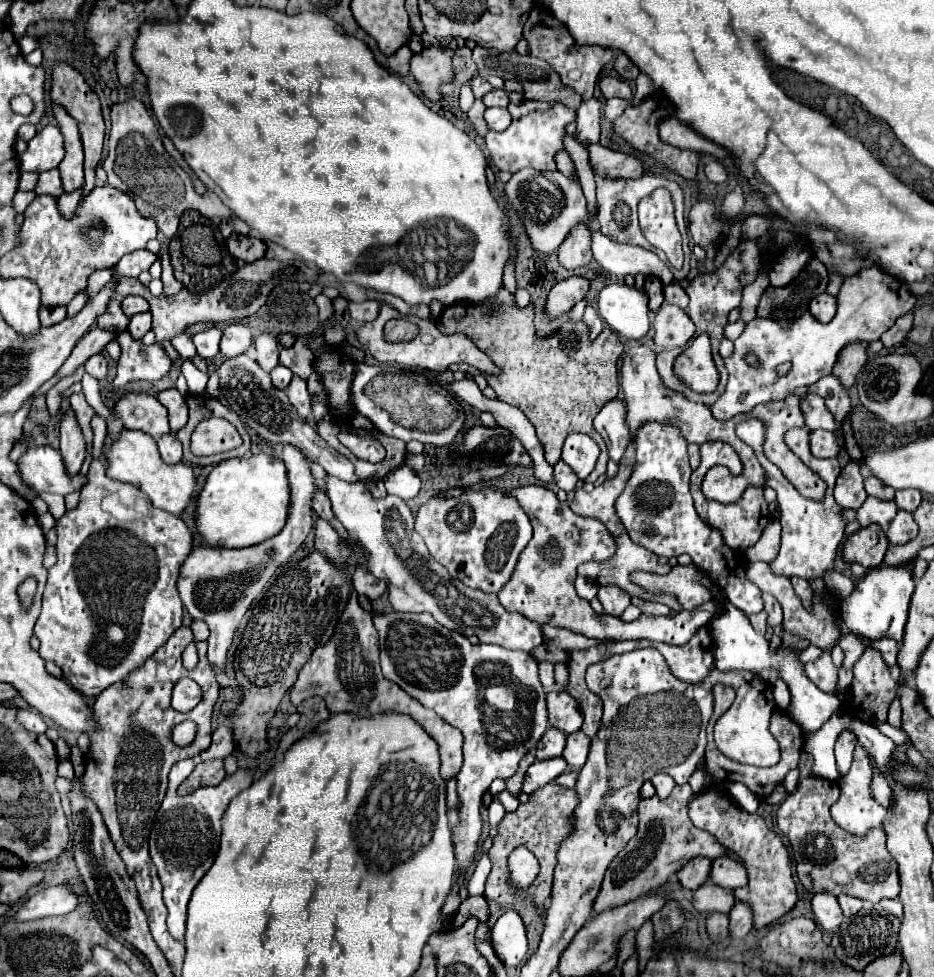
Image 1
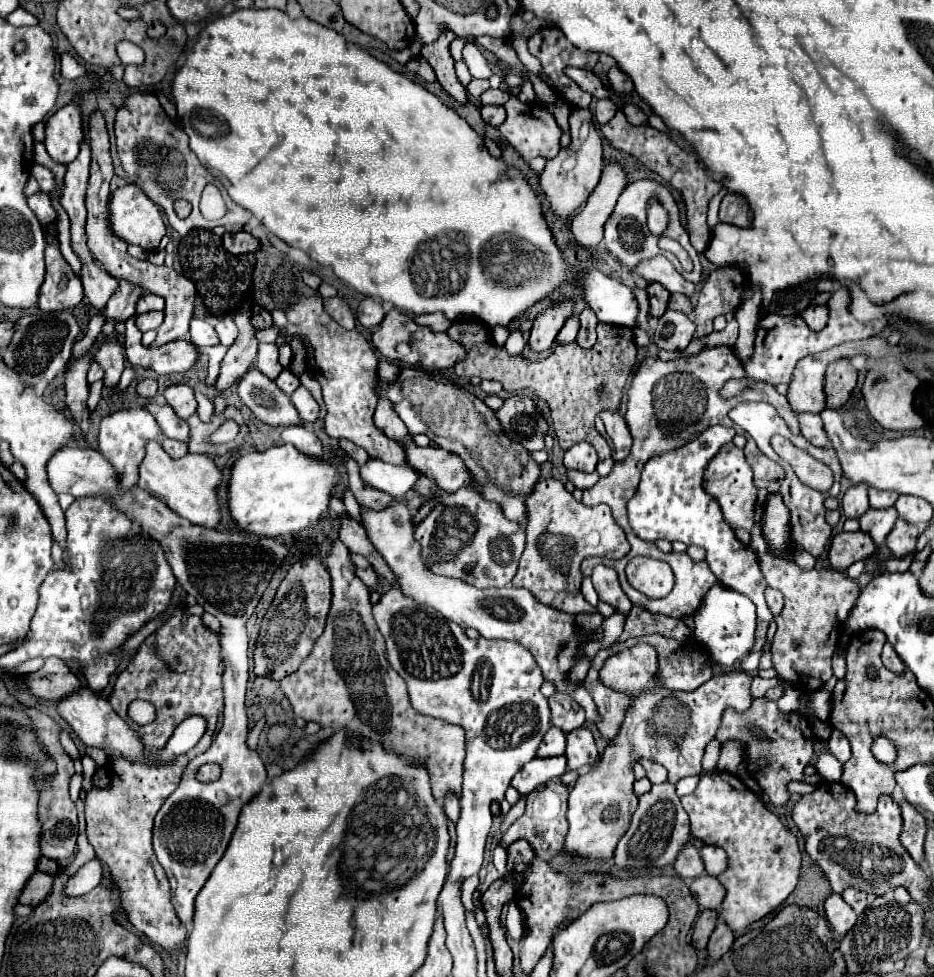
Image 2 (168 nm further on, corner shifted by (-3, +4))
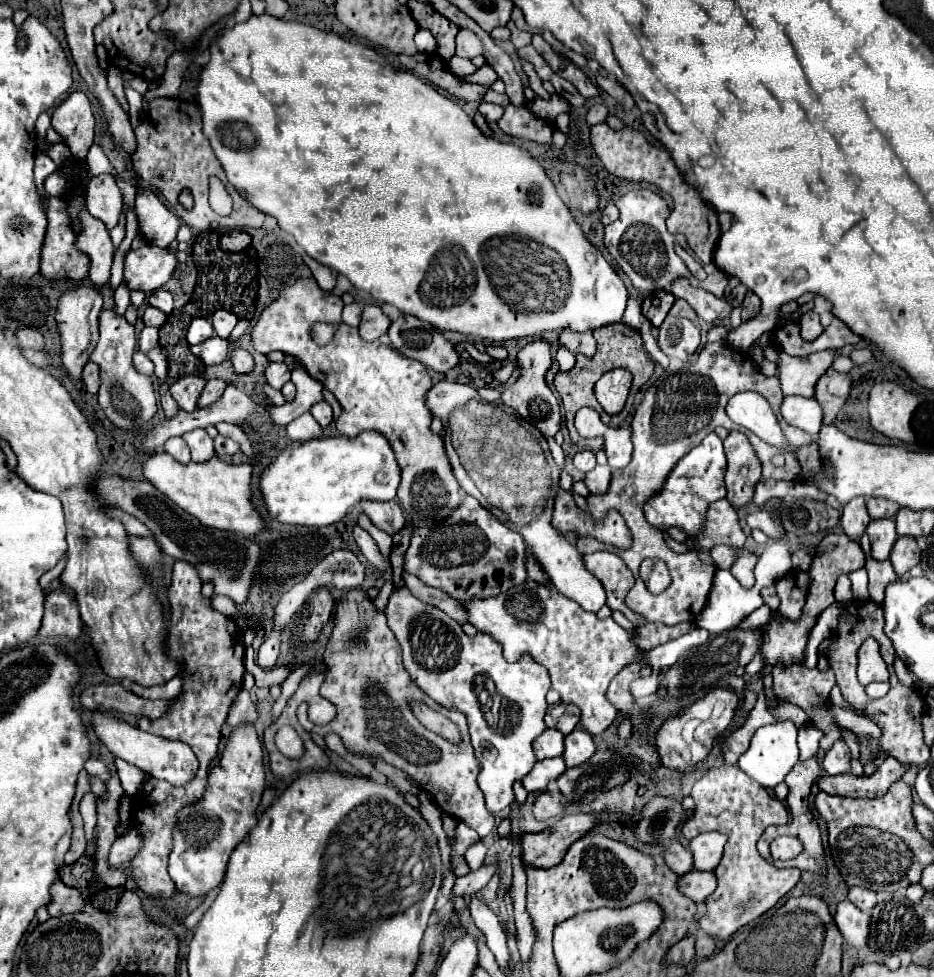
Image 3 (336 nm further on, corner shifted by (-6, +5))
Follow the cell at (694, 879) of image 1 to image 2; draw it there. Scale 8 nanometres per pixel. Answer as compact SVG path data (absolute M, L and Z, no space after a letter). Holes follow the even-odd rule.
M687 844L681 850L681 856L677 856L677 862L673 864L673 868L675 868L677 876L681 876L687 882L705 872L705 864L701 860L701 854L699 854L699 850L693 844Z

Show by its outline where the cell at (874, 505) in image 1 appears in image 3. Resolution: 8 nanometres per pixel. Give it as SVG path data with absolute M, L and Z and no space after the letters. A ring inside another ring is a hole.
M878 519L878 521L872 521L868 525L868 537L870 537L870 545L872 545L872 551L870 555L876 559L876 561L886 561L890 557L890 551L898 539L896 535L896 529L894 529L894 521L892 519Z

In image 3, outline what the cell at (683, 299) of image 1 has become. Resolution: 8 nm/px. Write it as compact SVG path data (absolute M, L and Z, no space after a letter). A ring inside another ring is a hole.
M676 299L676 301L674 301L670 313L676 315L676 317L686 317L686 319L690 319L690 321L696 321L696 317L698 317L698 315L692 311L692 307L688 307L688 303L684 303L682 299Z

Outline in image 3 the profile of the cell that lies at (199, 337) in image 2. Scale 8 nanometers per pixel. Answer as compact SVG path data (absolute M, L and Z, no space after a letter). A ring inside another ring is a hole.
M204 317L192 319L192 323L188 327L188 343L190 345L198 345L212 335L214 335L214 329L212 329L212 323L208 319L204 319Z

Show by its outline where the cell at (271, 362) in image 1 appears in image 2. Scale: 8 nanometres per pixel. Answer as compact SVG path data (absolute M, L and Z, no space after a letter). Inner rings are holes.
M259 344L259 356L257 356L257 368L269 376L269 378L277 378L279 372L283 370L283 366L279 364L279 354L277 354L277 344Z

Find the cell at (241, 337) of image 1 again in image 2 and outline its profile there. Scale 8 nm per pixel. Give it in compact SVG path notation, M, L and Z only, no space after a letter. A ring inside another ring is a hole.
M223 316L217 326L215 326L217 334L219 334L219 340L223 346L233 346L235 340L237 340L237 326L233 324L233 320L229 320L229 316Z

